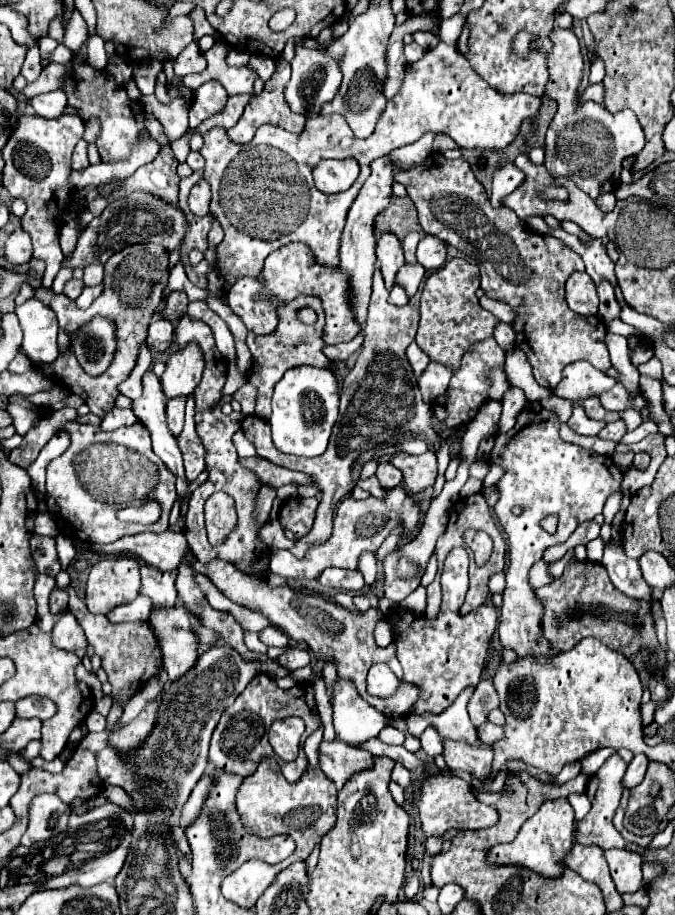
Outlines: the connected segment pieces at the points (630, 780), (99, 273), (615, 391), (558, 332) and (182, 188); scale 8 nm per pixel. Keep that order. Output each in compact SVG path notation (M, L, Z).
M636 754L632 758L632 762L628 764L628 770L626 770L626 788L634 788L644 780L648 764L650 764L650 758L646 754Z
M94 264L94 266L88 266L88 268L84 270L82 280L84 280L86 286L94 286L94 284L100 284L100 282L102 282L102 276L104 276L104 268Z
M616 382L616 386L614 386L612 390L608 390L606 394L602 394L600 400L602 400L602 406L604 406L606 410L622 412L624 408L630 406L630 402L628 402L628 392L626 392L626 388L624 388L622 382Z
M432 152L422 166L396 172L394 178L406 186L408 196L414 200L422 230L476 260L482 274L480 286L486 296L520 306L518 318L524 320L524 332L520 332L516 346L528 354L534 378L540 386L554 390L562 380L564 366L576 360L588 360L602 372L612 368L604 344L604 322L596 316L572 312L564 298L568 276L584 270L584 262L574 250L558 238L530 232L510 208L494 210L486 190L474 178L464 158L446 160L442 154Z
M198 170L198 172L194 172L192 176L188 176L188 178L182 178L179 183L179 207L184 214L184 218L188 218L192 212L190 212L190 208L188 208L188 195L190 192L190 188L194 186L194 184L198 184L200 180L204 178L204 174L202 174L202 170Z

